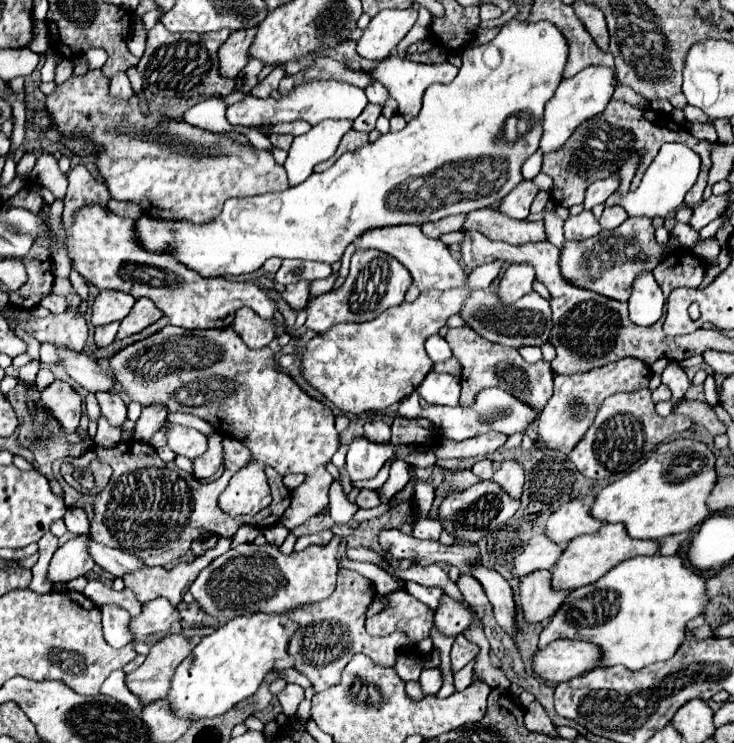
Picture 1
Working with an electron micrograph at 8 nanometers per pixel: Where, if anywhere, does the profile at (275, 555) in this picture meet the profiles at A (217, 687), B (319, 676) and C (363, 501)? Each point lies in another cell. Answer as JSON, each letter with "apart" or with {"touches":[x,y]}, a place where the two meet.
{"A":{"touches":[252,613]},"B":{"touches":[319,601]},"C":"apart"}

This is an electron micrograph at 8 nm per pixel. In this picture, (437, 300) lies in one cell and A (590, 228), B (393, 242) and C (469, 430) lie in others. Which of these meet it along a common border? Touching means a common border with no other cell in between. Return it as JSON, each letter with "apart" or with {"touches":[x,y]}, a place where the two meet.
{"A":"apart","B":{"touches":[446,288]},"C":{"touches":[407,396]}}

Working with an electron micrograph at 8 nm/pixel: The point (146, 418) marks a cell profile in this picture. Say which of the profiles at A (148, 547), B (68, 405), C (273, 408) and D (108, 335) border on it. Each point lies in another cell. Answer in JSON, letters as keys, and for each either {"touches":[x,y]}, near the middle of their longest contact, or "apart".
{"A":{"touches":[141,441]},"B":"apart","C":{"touches":[157,404]},"D":"apart"}

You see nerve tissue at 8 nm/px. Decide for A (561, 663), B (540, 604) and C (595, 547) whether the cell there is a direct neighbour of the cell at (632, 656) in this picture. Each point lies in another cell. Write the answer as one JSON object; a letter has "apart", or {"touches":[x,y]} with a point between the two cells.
{"A":{"touches":[584,639]},"B":{"touches":[561,603]},"C":{"touches":[614,567]}}

